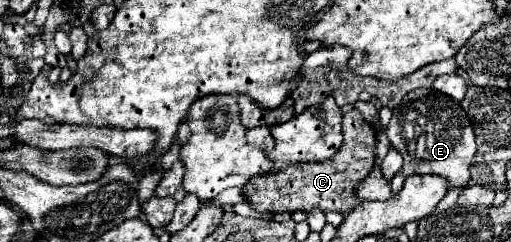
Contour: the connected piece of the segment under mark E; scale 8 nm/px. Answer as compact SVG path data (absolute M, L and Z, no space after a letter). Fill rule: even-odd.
M417 88L405 96L409 100L393 110L393 118L387 126L391 146L403 156L403 168L391 180L393 194L401 190L403 180L411 174L435 174L449 180L449 188L465 188L469 184L471 158L477 148L473 126L461 104L433 88Z

